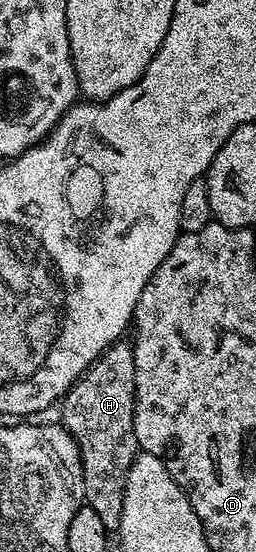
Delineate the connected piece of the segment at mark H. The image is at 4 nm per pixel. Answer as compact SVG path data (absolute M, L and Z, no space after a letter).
M129 341L113 342L105 352L90 365L90 369L66 391L61 399L61 425L74 437L78 451L82 457L84 472L85 505L100 516L104 528L108 532L117 531L122 515L122 505L126 495L126 477L136 455L140 453L136 432L134 431L134 381L136 380L136 364L134 363L134 347Z

